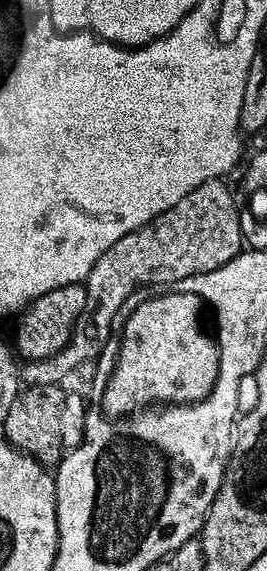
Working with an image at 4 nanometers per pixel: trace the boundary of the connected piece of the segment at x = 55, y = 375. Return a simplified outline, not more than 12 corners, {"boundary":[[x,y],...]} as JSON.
{"boundary":[[223,179],[117,239],[89,271],[71,342],[27,361],[59,385],[112,340],[142,285],[175,287],[244,248]]}

